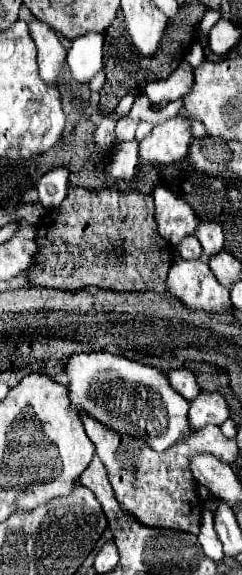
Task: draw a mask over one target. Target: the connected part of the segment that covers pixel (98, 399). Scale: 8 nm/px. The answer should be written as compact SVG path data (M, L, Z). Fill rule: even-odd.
M82 353L68 359L64 375L68 377L70 399L76 411L86 411L106 427L144 439L154 451L164 451L174 443L186 441L196 429L188 423L190 403L172 389L168 375L140 361L130 361L112 353ZM124 383L122 387L108 387Z

